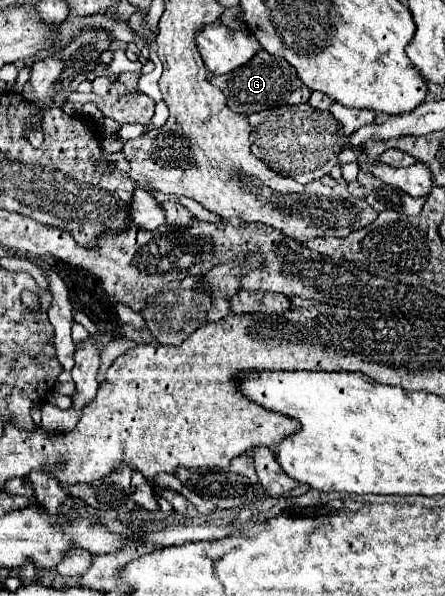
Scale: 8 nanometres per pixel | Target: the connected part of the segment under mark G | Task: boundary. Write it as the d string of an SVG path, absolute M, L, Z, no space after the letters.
M261 49L249 63L223 75L219 85L227 97L227 105L241 115L263 111L277 105L297 105L309 99L309 87L303 85L295 69L285 59L277 59L275 55L269 55L265 49Z

